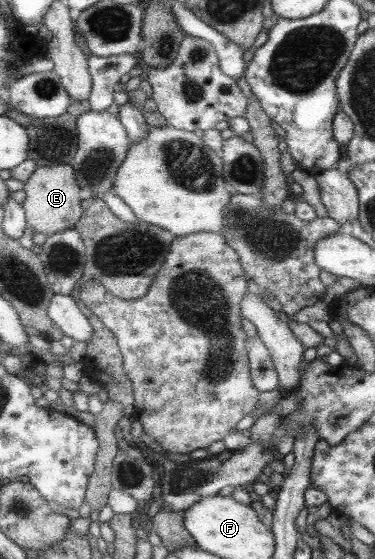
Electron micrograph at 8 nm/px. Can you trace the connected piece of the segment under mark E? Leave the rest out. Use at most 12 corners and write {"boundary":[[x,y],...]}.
{"boundary":[[70,164],[38,167],[23,185],[34,233],[71,229],[81,217]]}

